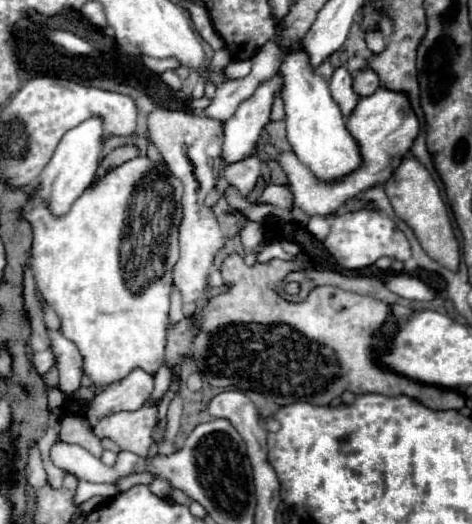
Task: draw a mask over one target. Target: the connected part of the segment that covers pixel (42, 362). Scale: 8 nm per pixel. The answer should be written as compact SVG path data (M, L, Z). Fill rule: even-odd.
M46 349L46 351L40 351L40 353L48 353L48 355L36 355L36 361L34 361L34 367L36 369L40 369L40 375L44 375L52 365L54 365L54 355L52 355L52 351L50 349Z

